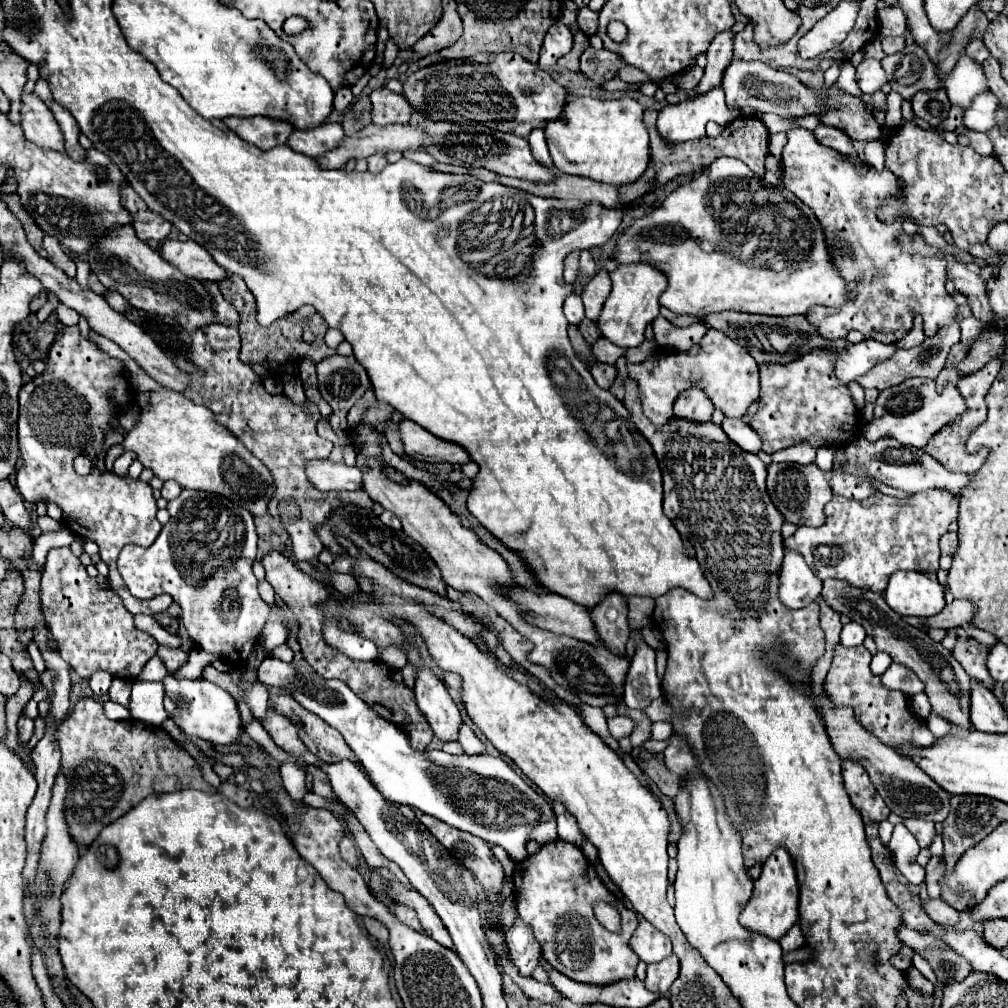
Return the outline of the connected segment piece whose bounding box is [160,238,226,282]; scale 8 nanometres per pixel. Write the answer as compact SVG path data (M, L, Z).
M164 240L160 254L164 260L168 260L172 266L176 266L182 274L196 278L196 280L212 280L212 282L220 282L224 280L226 270L222 266L218 266L214 262L214 258L196 242L186 240Z

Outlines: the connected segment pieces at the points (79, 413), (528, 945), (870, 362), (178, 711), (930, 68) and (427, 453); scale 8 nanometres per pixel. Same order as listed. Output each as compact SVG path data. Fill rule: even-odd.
M68 326L62 328L62 332L58 334L58 338L54 340L54 344L50 346L48 358L46 358L46 370L38 376L34 376L28 384L22 386L20 390L20 416L18 416L18 446L20 446L20 456L22 456L22 464L16 472L16 488L22 494L22 498L30 504L36 504L40 500L46 502L54 502L62 508L64 512L64 526L72 530L72 534L76 534L82 540L94 540L100 548L100 558L108 564L110 574L108 574L108 582L112 586L112 590L122 598L124 606L132 612L132 614L158 614L162 610L166 610L172 604L172 598L168 594L156 596L152 600L140 600L134 598L122 576L116 570L116 558L122 546L126 544L138 544L138 546L150 546L156 536L160 534L162 526L156 520L156 498L152 494L152 486L148 482L142 482L140 478L134 480L130 476L116 476L112 470L100 470L98 468L98 460L102 458L104 452L104 442L106 442L106 434L110 430L116 430L116 420L118 414L128 408L134 400L134 388L130 384L130 380L124 376L126 366L122 360L110 358L108 354L104 354L94 342L90 342L86 336L82 336L78 326ZM80 454L86 454L92 460L92 470L86 476L80 476L74 472L72 468L72 460Z
M518 914L512 928L506 930L506 944L510 948L510 956L518 966L520 974L530 976L532 970L538 966L538 960L542 958L542 948L532 936L532 930L528 928L528 924L524 924Z
M876 340L850 344L844 352L836 354L836 374L844 385L848 385L855 378L864 376L880 360L892 356L892 352L896 352L894 344L880 344Z
M170 674L162 680L166 694L164 694L164 708L168 716L188 734L202 738L210 744L230 746L242 734L242 720L238 714L238 706L234 698L220 686L200 678L200 680L176 680Z
M908 44L904 50L884 56L882 58L882 68L892 80L892 90L904 96L904 100L910 100L912 94L920 90L930 90L930 88L940 88L938 76L936 76L936 66L930 62L928 56L920 50L916 44ZM896 80L912 80L912 84L902 84Z
M412 420L400 422L400 434L402 434L406 454L414 460L422 460L422 456L424 456L424 458L432 458L432 460L428 460L432 464L450 462L456 466L470 462L466 448L462 448L454 442L446 442L442 438L436 438L434 434L430 434L428 430L424 430L422 426L418 426Z

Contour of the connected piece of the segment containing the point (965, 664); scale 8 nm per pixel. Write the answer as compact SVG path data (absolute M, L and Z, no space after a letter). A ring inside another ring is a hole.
M958 638L956 646L951 650L952 655L968 674L976 674L976 680L980 680L984 686L992 688L994 680L986 668L986 656L988 656L988 648L984 644L974 642L964 642Z

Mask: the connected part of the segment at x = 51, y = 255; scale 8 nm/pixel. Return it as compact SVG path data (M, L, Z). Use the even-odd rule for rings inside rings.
M44 236L44 250L48 252L48 260L60 268L68 278L76 276L76 264L74 260L60 248L60 244L52 236Z

